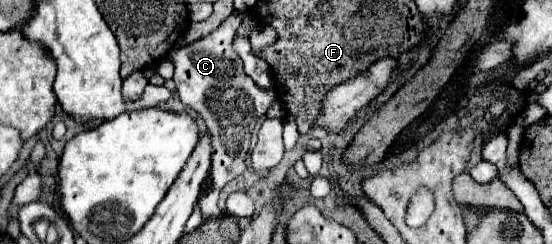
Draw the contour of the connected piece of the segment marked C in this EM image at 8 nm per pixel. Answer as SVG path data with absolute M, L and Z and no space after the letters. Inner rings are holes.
M229 16L215 32L211 32L205 38L199 38L179 50L173 52L171 62L175 66L173 82L177 84L177 94L181 102L193 110L197 110L205 124L207 130L213 138L213 162L211 162L211 180L213 180L213 192L197 200L197 206L203 214L203 220L207 218L231 217L236 220L239 228L246 228L252 218L239 218L224 213L221 208L217 208L217 198L219 190L239 174L247 170L247 150L249 150L249 140L251 132L257 124L259 118L267 114L271 104L279 98L275 88L259 88L245 72L239 56L233 52L233 36L235 28L239 28L241 18Z

